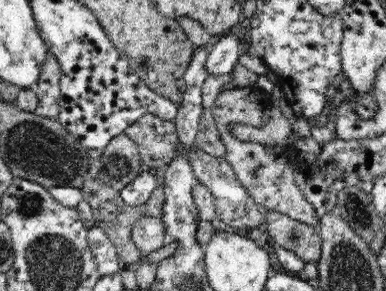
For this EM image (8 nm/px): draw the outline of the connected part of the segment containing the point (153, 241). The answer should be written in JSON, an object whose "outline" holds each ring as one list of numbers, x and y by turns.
{"outline":[[141,216,131,227,131,239,145,255,164,247,169,241,166,235,166,226,161,217]]}

